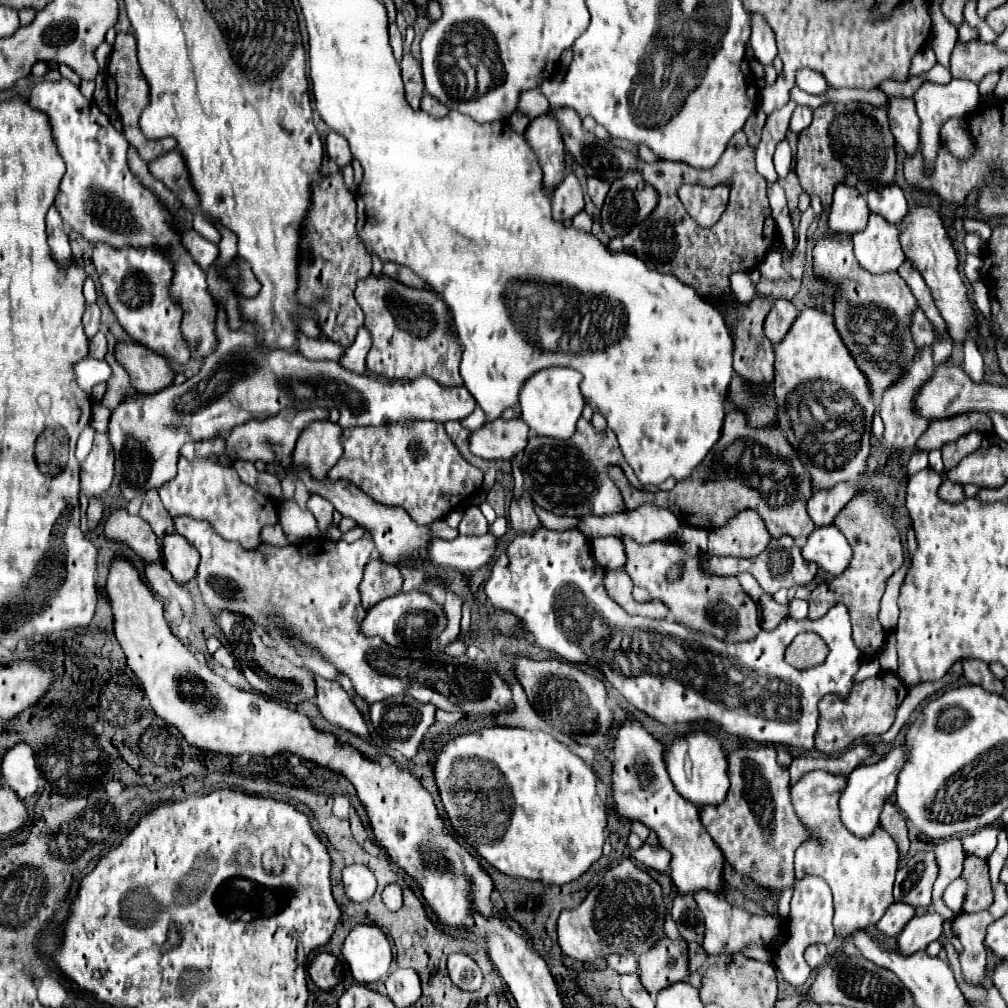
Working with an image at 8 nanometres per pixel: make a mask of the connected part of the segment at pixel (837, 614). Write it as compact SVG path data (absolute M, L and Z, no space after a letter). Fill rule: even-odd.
M539 528L535 532L521 534L496 559L485 584L485 594L493 608L509 612L525 622L525 636L531 638L541 650L551 650L573 664L583 662L603 670L607 682L617 688L629 704L667 726L707 720L745 740L813 748L819 720L819 700L825 694L839 694L845 698L851 692L853 676L861 666L861 652L851 638L849 612L843 604L833 606L821 620L785 618L775 630L759 632L751 642L725 646L711 634L695 632L671 620L649 620L627 614L607 596L603 586L603 568L593 558L589 538L575 528L563 532ZM801 632L815 632L827 644L829 654L823 664L809 670L797 670L785 662L787 646Z

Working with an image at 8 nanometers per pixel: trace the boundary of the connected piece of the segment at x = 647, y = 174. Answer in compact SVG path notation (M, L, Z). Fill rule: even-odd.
M739 130L733 140L727 144L721 160L711 170L697 170L683 162L659 162L659 164L639 164L639 172L645 182L649 182L657 194L659 204L647 220L639 222L629 234L619 238L619 250L635 252L645 264L649 264L657 272L669 272L677 276L683 284L693 286L699 296L709 302L731 304L731 286L729 276L733 272L753 270L763 262L763 256L779 238L775 230L775 220L771 218L771 210L767 206L767 182L755 170L755 150L749 146L747 136ZM701 174L711 174L711 186L721 182L731 182L729 206L711 228L701 228L687 216L681 200L675 190L679 184L699 184Z

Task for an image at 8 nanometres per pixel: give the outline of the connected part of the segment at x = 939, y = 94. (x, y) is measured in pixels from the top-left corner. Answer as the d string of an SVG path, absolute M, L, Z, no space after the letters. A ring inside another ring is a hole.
M925 80L913 94L913 100L915 100L915 106L917 106L917 116L921 120L921 148L923 148L923 156L925 156L925 168L933 168L933 160L937 156L937 150L939 150L939 130L941 126L949 120L949 118L963 118L971 112L971 108L975 108L979 104L979 92L977 92L977 84L971 82L971 80L955 80L955 82L949 82L947 86L941 86L941 84L935 84L935 82L929 82Z

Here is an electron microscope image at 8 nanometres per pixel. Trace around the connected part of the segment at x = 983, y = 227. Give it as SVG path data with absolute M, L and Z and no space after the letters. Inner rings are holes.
M976 218L965 219L964 227L967 232L977 232L985 242L989 241L992 234L992 229L989 224Z

